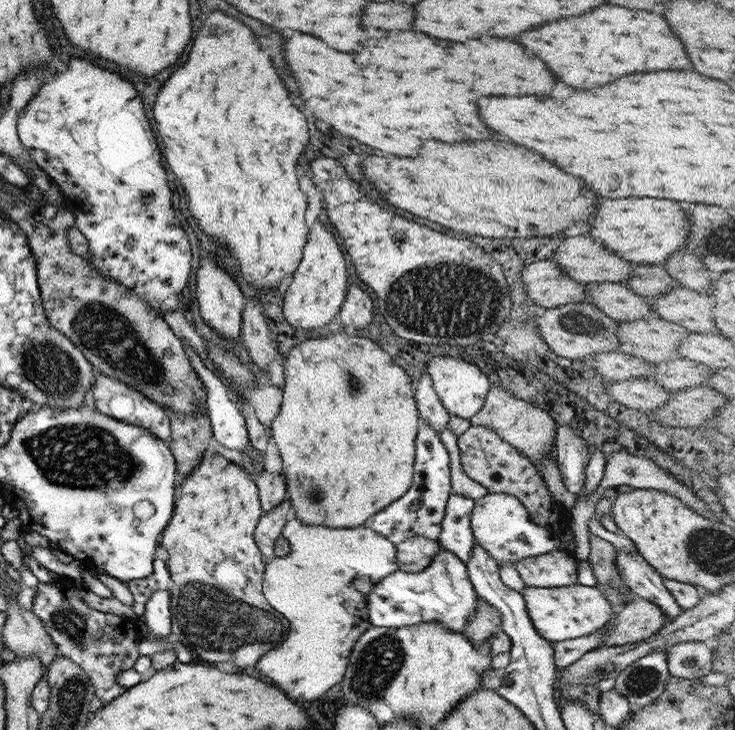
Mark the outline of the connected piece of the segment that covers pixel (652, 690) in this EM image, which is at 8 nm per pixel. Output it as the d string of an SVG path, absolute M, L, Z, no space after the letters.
M659 649L634 660L615 677L613 690L628 698L633 709L652 703L663 692L670 676L666 656L667 649Z

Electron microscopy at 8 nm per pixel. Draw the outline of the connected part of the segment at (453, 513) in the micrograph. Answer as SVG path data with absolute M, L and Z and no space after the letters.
M451 492L440 522L440 533L436 538L441 547L456 554L464 563L469 560L472 546L475 544L470 527L473 505L473 499Z

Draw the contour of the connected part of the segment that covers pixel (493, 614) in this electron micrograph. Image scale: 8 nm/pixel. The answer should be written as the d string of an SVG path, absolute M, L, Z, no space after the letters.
M482 598L476 600L475 612L465 624L465 638L473 646L485 643L501 627L501 614Z

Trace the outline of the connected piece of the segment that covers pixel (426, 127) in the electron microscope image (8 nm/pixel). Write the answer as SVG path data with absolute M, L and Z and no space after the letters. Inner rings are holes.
M369 28L367 30L369 38L371 36L379 36L379 44L375 46L363 46L359 52L353 52L353 54L345 54L345 52L335 52L333 48L329 48L325 42L317 42L317 38L309 38L307 34L293 34L291 38L287 38L285 46L283 46L283 58L301 90L301 100L303 104L315 114L315 118L327 122L333 130L337 130L339 134L345 134L349 138L355 138L357 142L361 144L367 144L371 148L377 148L377 150L383 150L383 152L389 152L389 154L397 154L397 156L413 156L417 150L419 150L419 140L441 140L441 142L447 142L447 144L453 144L453 142L465 142L465 140L489 140L493 130L487 128L481 118L479 118L479 104L477 100L479 98L516 98L516 96L549 96L553 84L555 84L555 76L551 76L551 72L545 68L545 64L529 54L529 50L523 50L521 44L515 44L515 42L507 42L507 40L499 40L499 38L481 38L481 40L469 40L465 44L461 42L447 42L447 40L437 40L437 38L429 38L425 34L417 34L417 32L401 32L401 30L375 30L375 28ZM337 70L337 100L335 100L335 86L331 84L331 76L333 72Z

